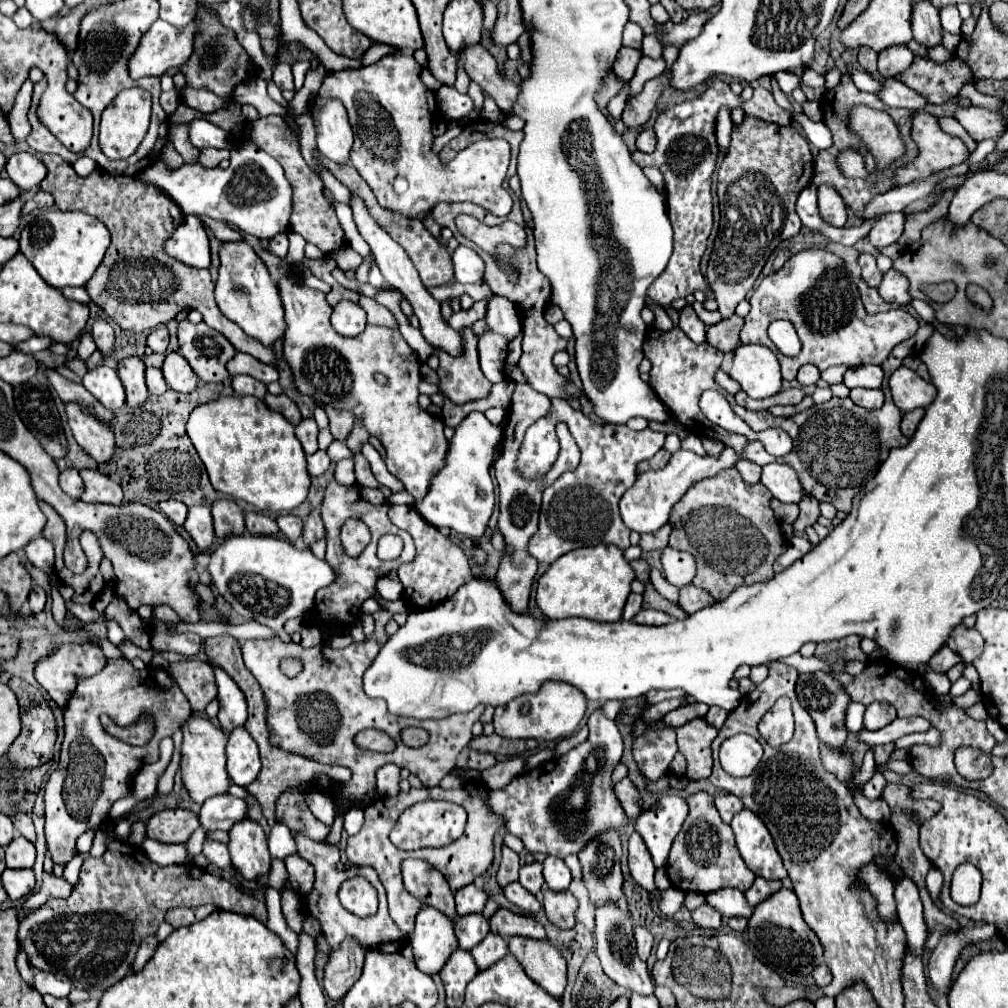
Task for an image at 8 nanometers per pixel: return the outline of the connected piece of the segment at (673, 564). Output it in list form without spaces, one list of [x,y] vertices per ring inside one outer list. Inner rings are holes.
[[[668,545],[662,549],[660,561],[662,561],[664,575],[672,585],[684,587],[684,585],[692,583],[692,579],[696,575],[696,559],[690,553]]]

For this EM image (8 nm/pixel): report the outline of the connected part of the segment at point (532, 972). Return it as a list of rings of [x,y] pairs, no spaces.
[[[512,937],[510,953],[520,961],[532,981],[552,993],[552,997],[562,997],[566,987],[566,961],[554,945],[546,939],[538,941],[528,937]]]

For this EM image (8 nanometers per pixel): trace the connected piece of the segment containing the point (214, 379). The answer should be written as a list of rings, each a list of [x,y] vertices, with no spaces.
[[[182,319],[178,323],[178,343],[182,355],[204,383],[222,383],[228,379],[226,363],[236,355],[236,349],[224,335],[204,321],[190,323]]]

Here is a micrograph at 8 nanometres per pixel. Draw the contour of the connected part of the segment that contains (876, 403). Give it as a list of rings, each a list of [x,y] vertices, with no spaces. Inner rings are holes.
[[[852,389],[850,399],[864,409],[880,409],[884,405],[882,389]]]

